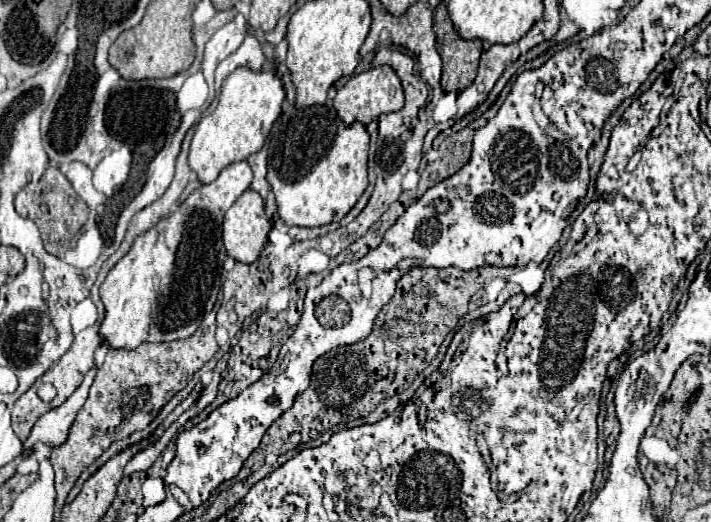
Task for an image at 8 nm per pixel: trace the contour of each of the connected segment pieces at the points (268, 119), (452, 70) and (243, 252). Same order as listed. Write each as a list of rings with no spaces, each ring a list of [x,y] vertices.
[[[268,62],[262,72],[250,72],[248,68],[238,68],[238,72],[232,72],[222,86],[216,110],[198,122],[190,144],[188,166],[196,172],[200,184],[214,182],[222,168],[246,160],[250,154],[262,150],[272,124],[280,116],[282,102],[284,86],[274,72],[274,62]]]
[[[438,4],[434,12],[434,34],[436,34],[436,48],[442,56],[444,70],[442,70],[442,90],[444,92],[462,92],[468,88],[478,70],[478,58],[482,54],[480,40],[462,40],[452,26],[452,20],[446,12],[444,4]]]
[[[246,190],[224,216],[224,246],[228,256],[242,264],[252,264],[264,244],[272,222],[264,212],[264,200],[258,192]]]

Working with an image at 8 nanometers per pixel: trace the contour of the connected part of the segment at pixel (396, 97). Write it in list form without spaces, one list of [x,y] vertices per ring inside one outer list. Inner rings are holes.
[[[378,66],[378,68],[372,68],[368,72],[358,74],[358,76],[352,76],[338,90],[332,106],[346,126],[352,126],[354,122],[362,122],[366,126],[374,118],[378,118],[380,114],[398,112],[404,106],[404,92],[402,92],[400,78],[396,76],[396,72],[390,66]]]

